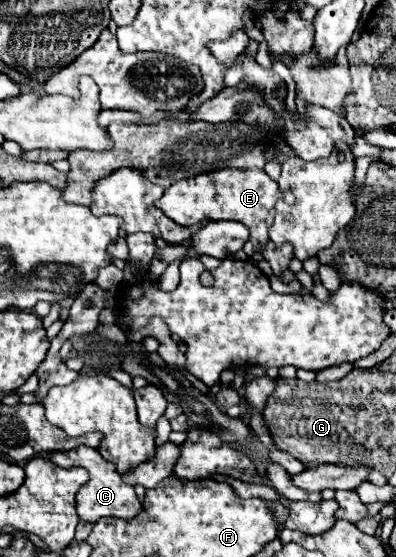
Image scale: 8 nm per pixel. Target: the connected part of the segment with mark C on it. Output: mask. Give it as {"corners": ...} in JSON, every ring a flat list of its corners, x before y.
{"corners":[[80,445,72,451,64,451,64,453,50,453,50,461,56,463,58,467,84,467,88,473,90,473,90,479,84,487,80,487,80,491,76,493,76,509,78,509,78,515,82,521,90,521,90,523,96,523,100,517,120,517,120,519,130,519,134,517,142,505,134,493,134,487,132,485,126,485,120,477,120,473,116,473,114,465,104,461,100,457,100,453,92,447,86,447,86,445]]}

